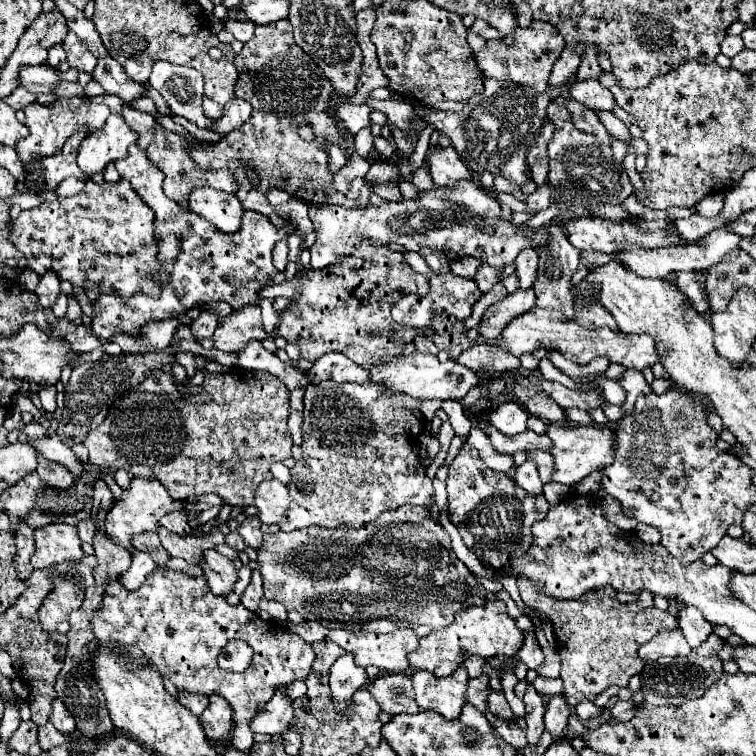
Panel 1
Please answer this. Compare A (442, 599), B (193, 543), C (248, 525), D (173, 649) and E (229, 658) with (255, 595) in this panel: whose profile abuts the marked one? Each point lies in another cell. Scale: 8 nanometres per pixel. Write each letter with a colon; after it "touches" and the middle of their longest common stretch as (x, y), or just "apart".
A: touches (263, 582)
B: apart
C: apart
D: touches (248, 609)
E: apart

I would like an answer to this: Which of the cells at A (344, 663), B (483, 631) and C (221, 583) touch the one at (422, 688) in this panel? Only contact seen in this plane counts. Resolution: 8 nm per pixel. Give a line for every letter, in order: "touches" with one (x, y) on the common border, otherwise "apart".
A: apart
B: touches (436, 675)
C: apart

